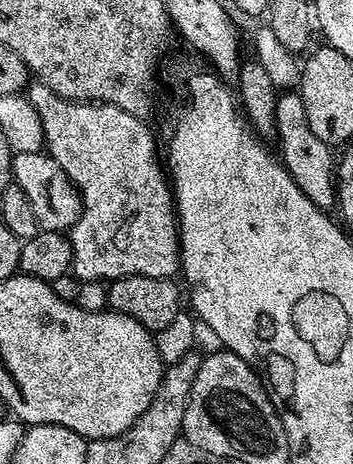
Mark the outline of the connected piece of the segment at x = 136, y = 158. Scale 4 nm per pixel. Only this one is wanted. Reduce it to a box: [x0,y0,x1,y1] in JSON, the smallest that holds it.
[27,81,181,281]

